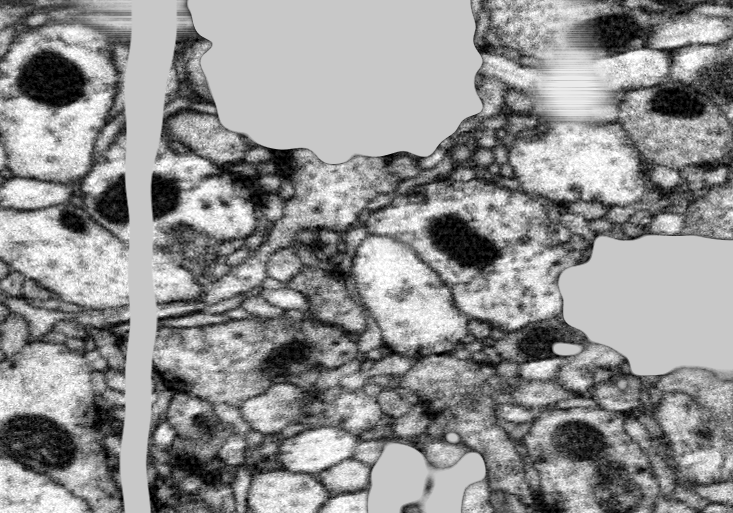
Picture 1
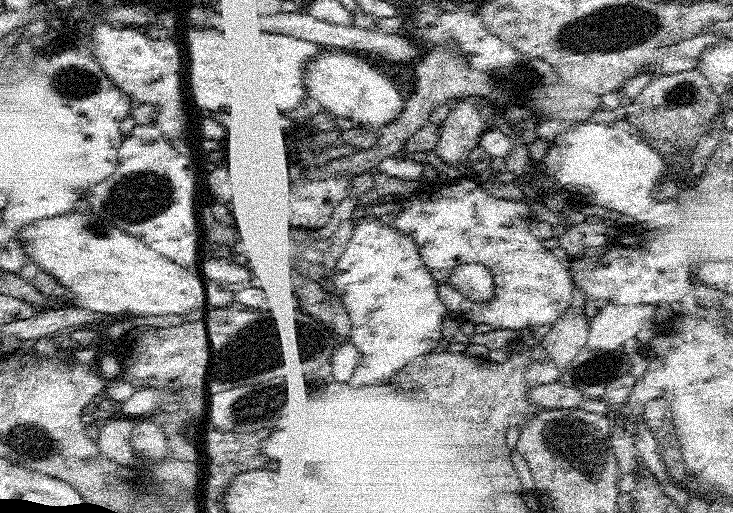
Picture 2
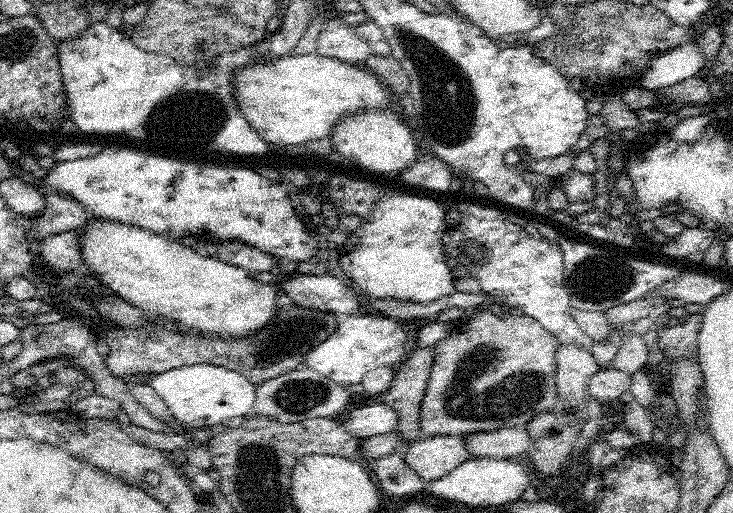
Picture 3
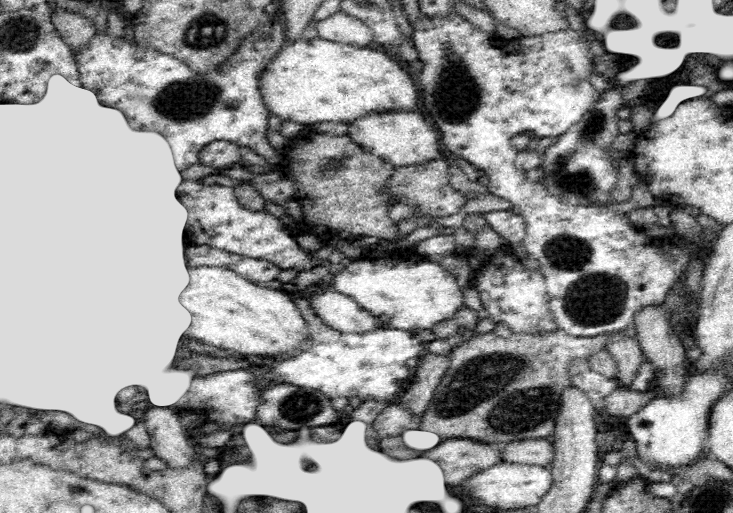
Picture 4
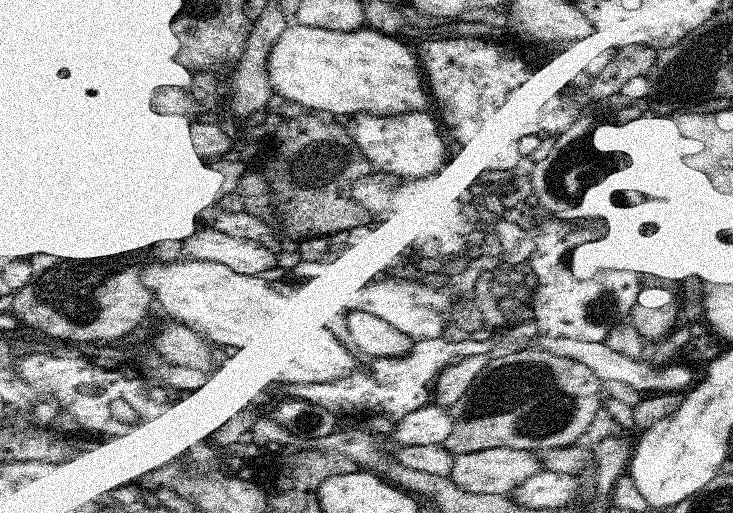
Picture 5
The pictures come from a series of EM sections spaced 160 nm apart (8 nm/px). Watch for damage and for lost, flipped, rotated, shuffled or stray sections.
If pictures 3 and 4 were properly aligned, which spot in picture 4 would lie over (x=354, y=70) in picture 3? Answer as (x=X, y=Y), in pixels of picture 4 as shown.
(x=358, y=50)

